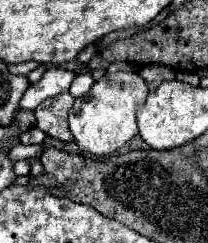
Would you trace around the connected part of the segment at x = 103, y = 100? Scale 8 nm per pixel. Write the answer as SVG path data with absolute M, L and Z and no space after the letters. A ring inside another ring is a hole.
M134 70L104 74L100 80L96 80L84 96L76 98L68 114L70 132L74 134L74 140L80 150L94 156L110 156L120 150L134 134L138 134L136 110L140 104L144 104L146 96L146 80L142 80L142 76Z

